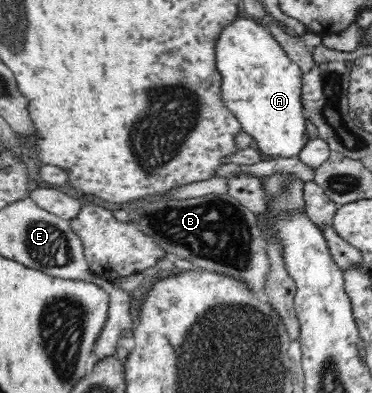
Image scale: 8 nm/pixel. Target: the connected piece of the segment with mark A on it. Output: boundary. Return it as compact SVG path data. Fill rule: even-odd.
M236 18L218 36L216 65L221 73L224 105L252 136L257 149L273 158L298 157L310 139L303 112L303 72L283 50L267 25L253 18Z

